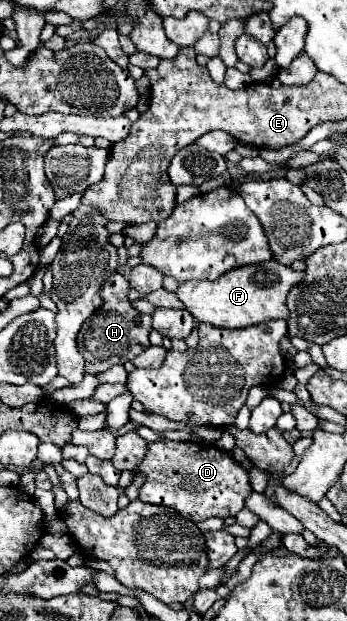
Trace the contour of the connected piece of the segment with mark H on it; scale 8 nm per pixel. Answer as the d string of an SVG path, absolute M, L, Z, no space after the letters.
M120 273L110 275L110 279L106 279L102 287L102 299L104 299L102 307L94 311L88 323L82 325L80 337L78 337L78 349L86 361L86 373L94 375L94 373L110 369L112 365L122 365L150 347L148 335L152 331L152 325L150 325L152 319L150 315L138 313L130 305L128 289L130 289L130 283L124 275Z

